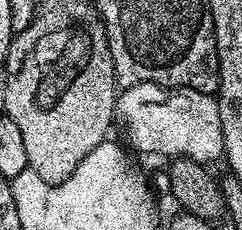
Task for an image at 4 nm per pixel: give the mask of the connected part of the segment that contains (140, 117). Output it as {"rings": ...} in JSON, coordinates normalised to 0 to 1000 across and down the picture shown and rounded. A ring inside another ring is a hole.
{"rings":[[[574,361],[517,378],[492,400],[479,439],[479,500],[512,530],[512,570],[529,583],[529,622],[562,657],[599,657],[612,674],[694,674],[798,691],[847,717],[876,717],[926,665],[917,596],[917,509],[893,452],[893,413],[818,404],[818,387],[781,378],[674,378],[649,361]]]}

